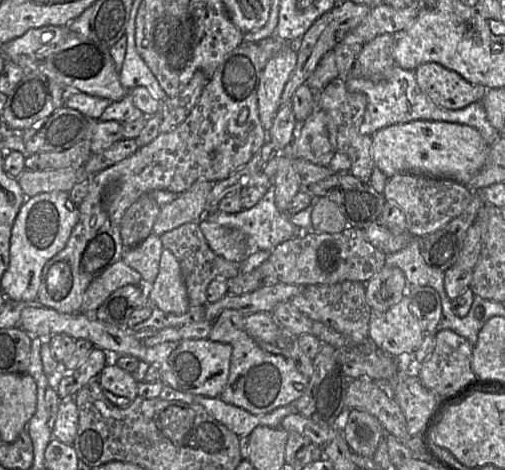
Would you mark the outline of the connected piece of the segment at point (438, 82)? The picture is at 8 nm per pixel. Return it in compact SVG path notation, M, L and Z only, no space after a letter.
M437 63L423 64L413 72L422 92L442 109L460 110L482 102L488 91L486 87L471 84Z

